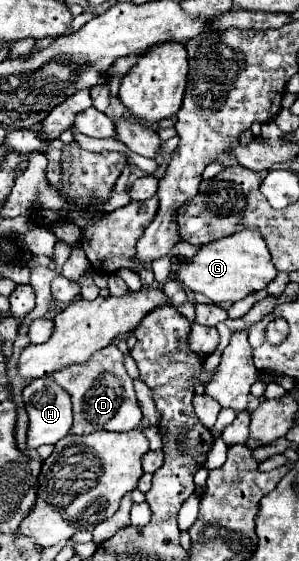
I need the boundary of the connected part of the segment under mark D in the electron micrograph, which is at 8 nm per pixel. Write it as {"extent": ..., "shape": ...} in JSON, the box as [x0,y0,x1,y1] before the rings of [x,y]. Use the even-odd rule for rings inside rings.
{"extent":[52,345,142,435],"shape":[[[116,345],[96,351],[86,363],[74,363],[52,375],[58,385],[62,385],[72,397],[74,427],[72,433],[88,435],[92,431],[132,431],[140,425],[142,411],[136,401],[134,383],[124,367],[124,355]]]}

